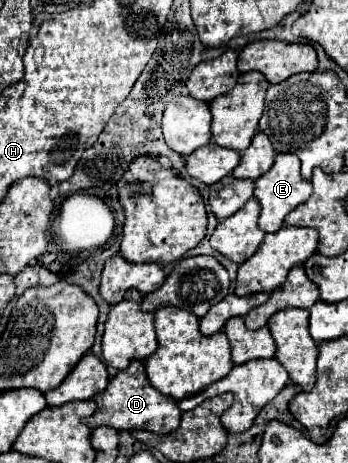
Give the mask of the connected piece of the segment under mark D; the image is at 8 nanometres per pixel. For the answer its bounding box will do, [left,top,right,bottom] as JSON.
[83,361,181,435]

